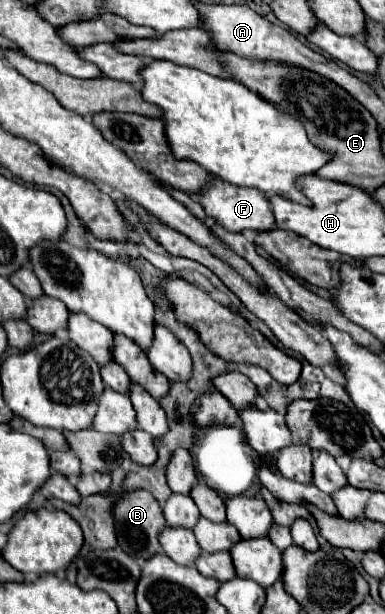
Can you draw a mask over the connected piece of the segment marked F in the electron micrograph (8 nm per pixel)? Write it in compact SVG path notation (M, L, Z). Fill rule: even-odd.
M213 179L209 183L209 187L199 193L199 203L203 205L203 209L207 211L207 215L211 219L215 219L219 225L223 225L229 231L261 233L261 231L275 229L275 217L273 217L273 211L271 211L271 203L269 203L267 195L259 189L235 187L235 185L223 183L221 179Z

